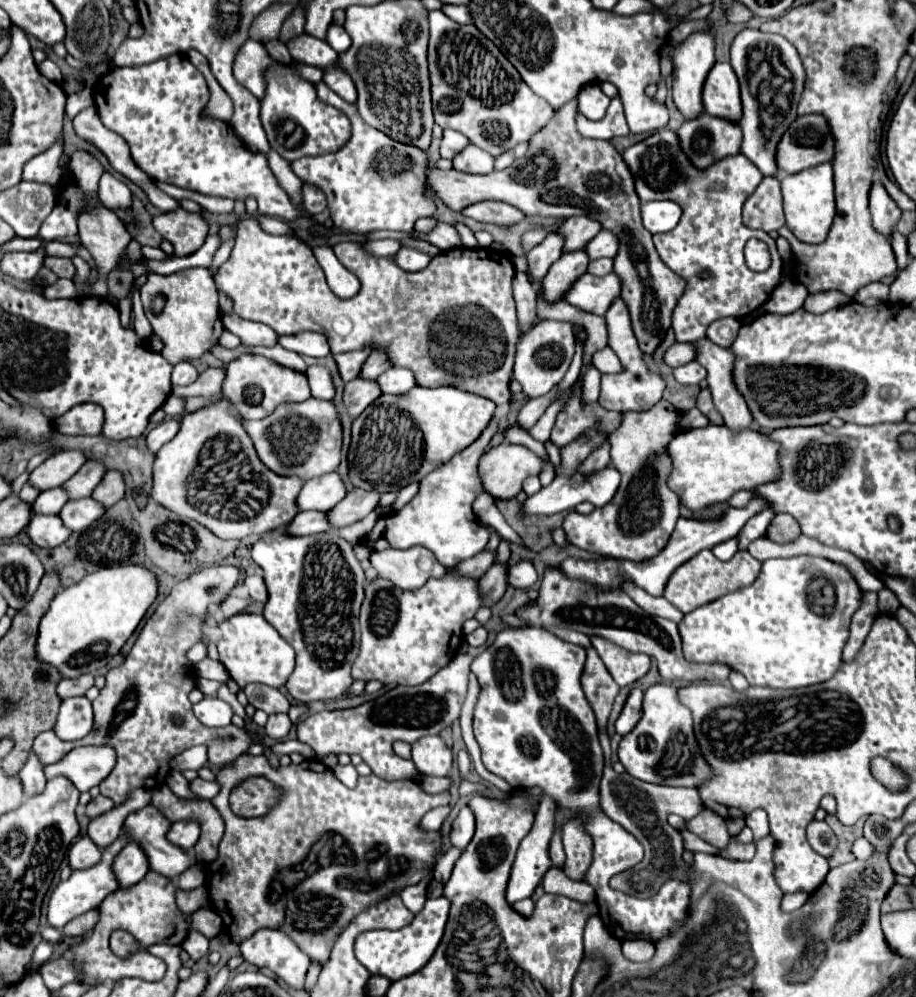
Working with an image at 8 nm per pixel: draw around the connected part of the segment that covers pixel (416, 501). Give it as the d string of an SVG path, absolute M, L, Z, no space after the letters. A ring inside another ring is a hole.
M493 417L489 421L489 427L479 435L479 439L473 445L457 453L445 465L431 471L419 483L417 495L401 511L391 515L381 515L373 531L365 535L363 543L373 551L381 551L381 535L383 535L385 545L393 549L409 549L421 545L433 551L437 561L447 569L483 551L487 547L489 533L485 529L473 529L481 525L477 525L477 517L473 515L471 505L479 493L485 493L485 487L477 473L477 463L485 453L485 447L489 445L491 437L497 433L497 429L499 429L499 417Z

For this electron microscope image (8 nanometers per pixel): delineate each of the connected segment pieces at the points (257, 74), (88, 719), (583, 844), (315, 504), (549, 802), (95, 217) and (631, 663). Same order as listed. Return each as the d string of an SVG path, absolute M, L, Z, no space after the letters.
M247 39L233 59L233 75L235 79L245 85L257 99L265 93L263 71L273 63L273 59L265 53L259 41Z
M71 697L60 705L55 733L61 739L75 741L85 737L93 727L93 709L87 697Z
M573 819L569 823L563 825L563 847L565 847L565 855L567 855L567 861L565 861L565 875L575 879L575 881L581 881L583 879L583 873L589 869L591 865L591 855L593 855L593 841L591 837L583 831L583 825Z
M333 471L329 475L305 481L297 497L297 507L299 511L329 511L345 497L345 493L347 491L341 477Z
M543 797L541 805L539 805L539 809L537 809L537 815L535 815L533 829L531 829L529 835L521 841L512 865L509 883L507 883L507 901L509 901L509 903L515 903L515 901L521 901L521 899L531 897L531 893L533 893L533 889L537 887L539 879L541 879L541 877L545 875L545 871L551 867L547 847L549 847L549 839L551 839L551 833L553 833L553 815L555 815L555 803L553 803L553 799Z
M89 205L77 219L79 225L79 237L87 251L97 251L97 281L90 284L91 295L105 297L105 275L117 267L117 261L125 249L125 245L131 241L131 235L123 227L121 219L97 205Z
M591 637L591 643L599 655L605 655L607 669L613 675L613 679L617 681L617 685L621 685L621 687L635 683L651 667L651 659L643 653L629 653L629 651L621 649L619 645L615 645L607 639L601 639L601 637Z

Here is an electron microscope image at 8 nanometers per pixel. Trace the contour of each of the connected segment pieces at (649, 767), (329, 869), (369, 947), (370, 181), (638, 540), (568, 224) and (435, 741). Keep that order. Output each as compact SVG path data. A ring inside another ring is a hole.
M653 685L643 695L641 721L637 727L633 727L633 731L629 731L629 735L623 735L619 743L619 761L623 763L625 771L637 779L657 785L697 787L711 775L711 771L697 751L691 725L691 711L677 701L677 689L671 685Z
M243 753L227 767L217 771L217 781L221 783L221 791L213 797L213 805L223 815L225 835L219 843L217 859L205 865L213 911L221 915L225 929L237 945L259 929L279 929L285 923L293 925L297 931L287 931L289 937L309 955L313 963L319 965L329 961L335 939L351 923L351 919L365 911L365 907L371 907L389 895L399 895L399 891L403 891L407 885L419 883L429 873L441 837L437 831L421 831L419 821L433 807L449 803L449 793L427 795L411 779L385 781L377 775L369 775L359 777L357 787L349 789L317 759L305 759L299 765L291 763L287 767L273 769L265 755ZM253 775L273 779L275 785L285 789L285 795L281 803L263 817L237 817L229 809L229 791L233 785Z
M445 897L427 899L423 911L419 911L411 925L397 931L367 931L355 939L355 955L371 975L383 975L389 981L403 979L407 975L417 973L429 959L433 957L441 935L445 931L445 923L449 915L449 901Z
M317 83L317 97L323 103L329 103L349 115L353 125L351 141L343 145L337 153L301 157L291 161L289 165L303 183L313 183L315 187L321 187L327 197L327 207L331 211L333 223L355 233L365 233L373 229L409 233L413 231L413 225L419 217L435 215L435 197L427 193L429 153L421 151L419 147L393 141L385 133L369 127L361 119L361 115L357 115L357 105L345 103L345 99L325 87L325 83Z
M659 401L647 411L621 413L621 425L609 435L611 463L621 473L617 495L607 507L595 509L591 515L571 511L563 529L567 527L567 541L593 555L607 555L615 559L645 561L655 557L669 541L679 519L679 499L667 487L671 461L665 455L665 445L677 433L679 411L669 401Z
M569 217L561 223L561 227L555 233L565 235L563 253L569 253L569 251L583 249L589 243L589 239L593 239L599 231L601 225L597 225L597 221L589 217Z
M423 737L413 743L413 763L421 775L443 777L449 775L453 755L441 737Z

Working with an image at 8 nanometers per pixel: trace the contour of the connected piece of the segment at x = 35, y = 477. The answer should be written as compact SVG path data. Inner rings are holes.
M81 451L55 453L29 475L29 483L39 491L61 487L69 477L73 477L81 469L85 461L87 459Z

